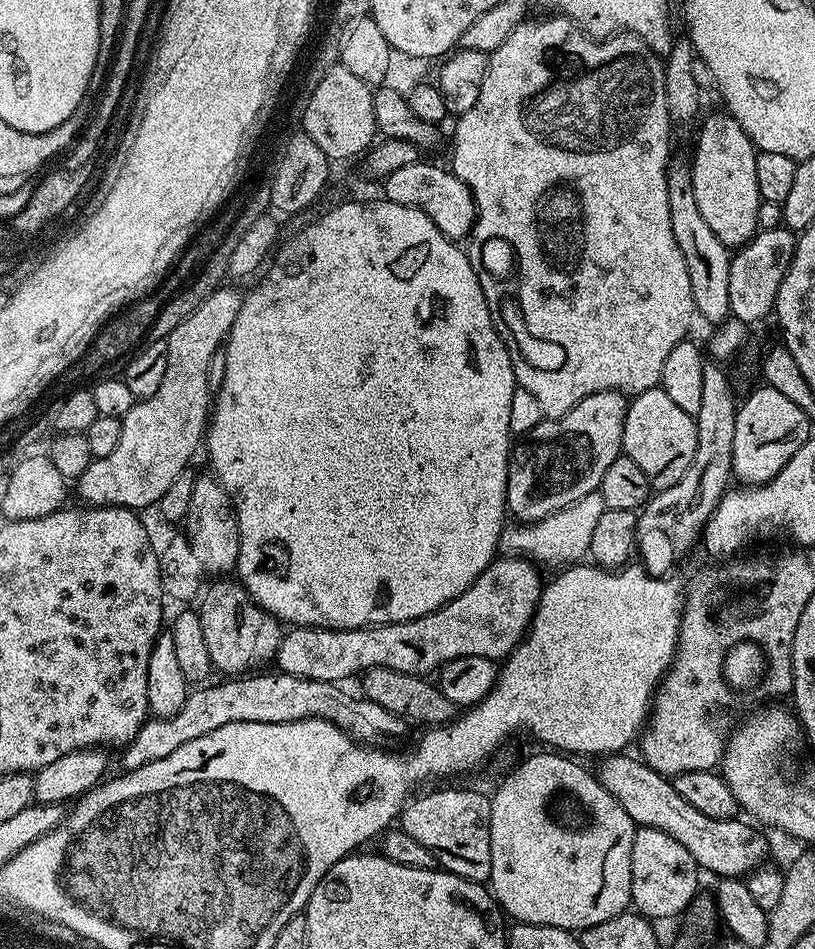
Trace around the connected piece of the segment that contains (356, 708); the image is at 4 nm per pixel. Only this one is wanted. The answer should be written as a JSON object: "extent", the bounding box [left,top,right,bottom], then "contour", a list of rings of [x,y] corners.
{"extent":[124,670,410,772],"contour":[[[264,670],[259,674],[245,674],[239,678],[221,679],[221,684],[209,683],[207,686],[200,686],[197,690],[189,691],[186,702],[178,714],[163,718],[149,718],[138,730],[138,734],[128,741],[124,752],[124,772],[133,772],[150,762],[158,762],[158,758],[166,758],[166,754],[174,754],[178,746],[186,746],[186,742],[194,742],[194,738],[202,738],[202,734],[210,734],[210,730],[218,730],[218,726],[230,726],[230,722],[298,722],[309,720],[315,716],[319,720],[329,720],[332,724],[338,725],[346,735],[358,741],[359,744],[369,746],[388,746],[391,740],[400,740],[407,734],[410,728],[409,721],[402,716],[395,716],[388,712],[378,702],[370,702],[363,698],[351,696],[343,692],[339,683],[318,682],[310,678],[298,678],[294,674],[286,674],[279,670]]]}

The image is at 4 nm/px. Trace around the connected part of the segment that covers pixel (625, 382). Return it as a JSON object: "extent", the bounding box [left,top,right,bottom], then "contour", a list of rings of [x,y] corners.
{"extent":[450,14,696,420],"contour":[[[548,14],[545,17],[545,20],[525,19],[518,30],[488,56],[488,69],[486,78],[482,78],[478,102],[455,121],[450,171],[472,191],[476,203],[476,220],[466,251],[480,279],[488,307],[492,309],[492,319],[508,347],[516,383],[538,398],[544,417],[556,420],[574,410],[574,406],[590,394],[614,391],[635,394],[657,387],[670,350],[691,333],[688,331],[692,328],[696,303],[690,290],[686,258],[682,258],[674,230],[670,230],[668,143],[672,140],[674,125],[666,106],[663,59],[659,55],[656,57],[654,49],[633,32],[622,31],[595,40],[581,32],[566,16]]]}

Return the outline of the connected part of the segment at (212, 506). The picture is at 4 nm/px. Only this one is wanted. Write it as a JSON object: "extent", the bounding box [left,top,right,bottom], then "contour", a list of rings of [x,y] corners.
{"extent":[186,474,240,574],"contour":[[[211,474],[197,475],[194,482],[194,498],[190,498],[190,510],[186,521],[186,537],[205,573],[228,574],[240,563],[240,531],[232,499],[216,477]]]}

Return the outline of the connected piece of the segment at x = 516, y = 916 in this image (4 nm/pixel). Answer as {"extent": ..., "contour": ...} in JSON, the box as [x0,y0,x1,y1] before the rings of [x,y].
{"extent":[490,750,638,933],"contour":[[[540,750],[537,756],[528,756],[500,785],[496,793],[491,793],[492,809],[490,810],[490,891],[496,897],[496,903],[513,921],[522,924],[541,924],[542,926],[558,926],[566,928],[570,932],[579,933],[590,926],[598,926],[598,922],[606,922],[606,918],[614,918],[622,914],[632,902],[632,871],[630,870],[630,858],[632,857],[632,843],[638,825],[618,806],[608,791],[600,784],[595,775],[592,776],[575,759],[564,754],[557,754],[552,750]]]}

